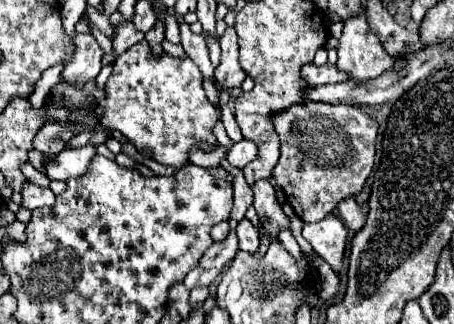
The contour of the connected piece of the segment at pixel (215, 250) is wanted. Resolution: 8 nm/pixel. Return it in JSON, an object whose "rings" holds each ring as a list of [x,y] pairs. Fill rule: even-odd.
{"rings":[[[230,229],[228,237],[224,241],[212,243],[208,247],[208,253],[204,253],[204,257],[200,259],[200,265],[196,269],[192,269],[186,279],[184,285],[186,287],[196,287],[196,285],[210,285],[224,269],[226,263],[230,263],[236,257],[238,251],[238,241],[236,241],[236,231]]]}

